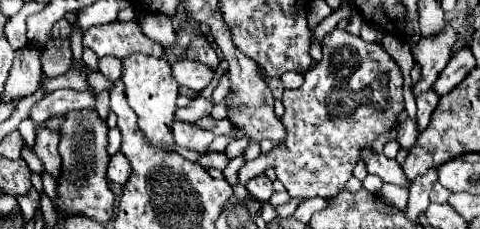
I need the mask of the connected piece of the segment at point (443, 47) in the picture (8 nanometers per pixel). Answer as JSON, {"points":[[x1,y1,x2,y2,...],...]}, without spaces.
{"points":[[447,25,441,33,423,37,413,47,413,57,421,65,421,79,415,83,415,95,431,89,431,85,437,81,439,73,451,59,455,41,457,41,457,33,451,25]]}

